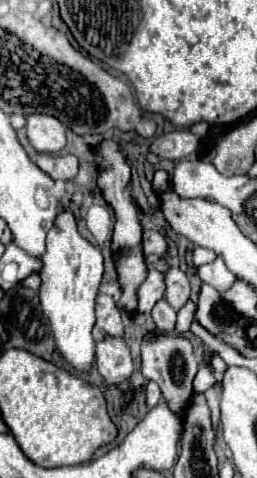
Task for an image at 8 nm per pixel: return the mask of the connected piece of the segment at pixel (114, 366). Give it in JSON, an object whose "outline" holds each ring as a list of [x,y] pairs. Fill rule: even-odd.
{"outline":[[[106,337],[96,343],[96,363],[108,383],[120,383],[134,371],[130,351],[120,337]]]}

